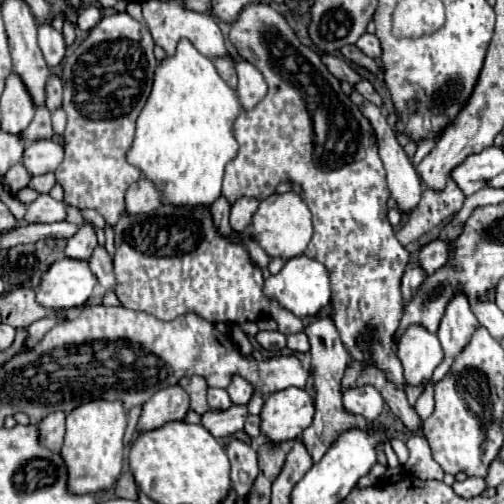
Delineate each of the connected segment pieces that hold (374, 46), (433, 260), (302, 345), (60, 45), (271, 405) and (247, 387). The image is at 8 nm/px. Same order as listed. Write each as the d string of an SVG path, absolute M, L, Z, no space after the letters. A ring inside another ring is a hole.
M365 33L363 37L359 37L359 41L355 43L365 55L369 55L369 57L373 57L373 59L379 59L381 57L381 43L379 43L379 39L375 37L375 35L371 35L371 33Z
M443 239L429 241L419 253L419 265L423 265L423 269L427 269L427 273L431 275L445 263L447 263L447 243Z
M293 333L293 335L287 335L287 347L289 347L291 351L307 353L307 351L309 351L307 335L305 335L305 333Z
M41 25L39 27L39 47L41 47L49 67L59 65L61 59L65 57L65 51L67 51L63 33L53 29L51 25Z
M287 387L265 399L261 431L275 443L297 439L313 423L313 415L315 391L309 387Z
M235 375L231 379L231 385L227 387L227 393L229 393L233 403L247 403L251 399L251 395L253 395L253 385L247 379Z

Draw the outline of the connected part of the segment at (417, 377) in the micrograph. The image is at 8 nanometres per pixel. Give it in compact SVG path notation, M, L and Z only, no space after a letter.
M409 325L399 337L399 361L405 369L409 385L419 385L431 379L435 367L443 361L439 337L421 325Z

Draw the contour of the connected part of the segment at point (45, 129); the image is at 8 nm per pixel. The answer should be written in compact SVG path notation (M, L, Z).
M37 107L35 119L23 131L23 137L27 137L27 139L51 139L53 135L55 133L53 133L53 125L51 125L51 111L47 107Z

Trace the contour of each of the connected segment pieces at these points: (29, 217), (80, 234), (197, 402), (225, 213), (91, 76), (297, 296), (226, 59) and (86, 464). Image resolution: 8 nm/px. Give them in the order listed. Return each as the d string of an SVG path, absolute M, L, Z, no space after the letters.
M41 195L27 207L25 221L27 223L57 223L67 219L67 205L63 201L55 201L51 195Z
M83 223L77 233L67 241L65 255L67 257L79 257L79 259L89 259L97 247L97 233L91 223Z
M191 375L191 377L183 377L183 381L179 381L179 385L189 393L191 397L191 409L197 413L207 413L209 411L209 403L207 403L207 381L199 375Z
M221 195L215 201L215 225L219 225L219 229L223 229L223 233L233 233L231 225L229 225L229 213L231 213L231 203Z
M121 11L103 17L63 65L63 109L67 113L67 129L63 133L65 159L55 171L55 177L65 191L67 205L79 209L95 209L105 217L109 225L115 225L115 221L119 221L119 213L125 209L125 193L129 185L141 177L141 171L127 161L127 151L133 143L135 121L151 93L153 73L157 67L153 47L155 43L147 25L133 19L127 11Z
M297 255L293 259L287 259L283 269L265 281L263 291L271 299L279 301L285 309L295 313L299 319L303 319L303 317L317 315L329 303L329 287L331 283L329 283L327 267L317 259L311 259L307 255Z
M229 53L215 59L215 67L219 69L219 75L221 75L233 89L235 89L235 85L237 85L235 65L237 65L237 57L235 57L235 55L229 55Z
M95 399L67 413L67 433L61 455L69 471L69 489L73 493L97 493L117 481L123 465L125 427L127 411L121 401Z

